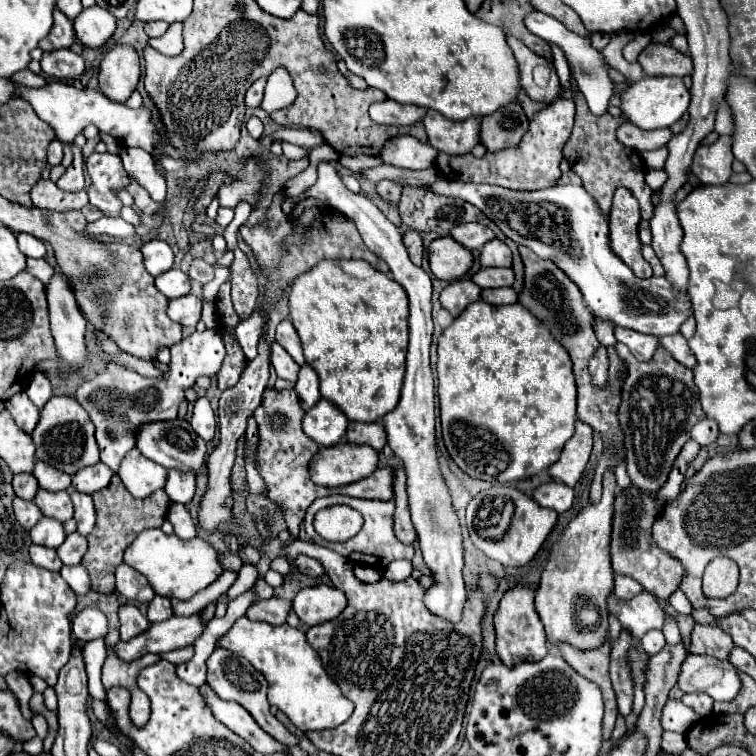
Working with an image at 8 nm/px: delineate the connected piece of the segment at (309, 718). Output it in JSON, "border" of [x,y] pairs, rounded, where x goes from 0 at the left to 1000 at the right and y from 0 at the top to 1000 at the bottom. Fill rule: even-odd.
{"border":[[[315,819],[310,829],[291,845],[291,856],[328,872],[354,903],[354,927],[365,933],[397,967],[423,967],[452,959],[468,940],[468,930],[458,925],[452,911],[431,890],[423,866],[413,858],[405,837],[394,829],[357,827],[349,821]]]}

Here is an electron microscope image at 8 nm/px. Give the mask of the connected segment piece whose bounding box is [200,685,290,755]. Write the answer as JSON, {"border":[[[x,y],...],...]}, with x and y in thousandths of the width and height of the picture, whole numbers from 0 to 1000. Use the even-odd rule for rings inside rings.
{"border":[[[275,906],[265,909],[275,935],[280,938],[283,948],[288,954],[294,954],[302,964],[307,964],[312,972],[317,972],[320,978],[325,978],[325,983],[331,983],[341,996],[378,996],[384,999],[384,991],[373,983],[368,983],[362,975],[352,972],[352,967],[347,967],[341,962],[341,956],[333,951],[333,946],[315,930],[310,927],[294,927],[283,919],[283,914]]]}

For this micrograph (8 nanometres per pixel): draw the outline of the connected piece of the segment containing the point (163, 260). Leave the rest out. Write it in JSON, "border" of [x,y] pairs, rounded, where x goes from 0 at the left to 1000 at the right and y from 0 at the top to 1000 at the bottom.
{"border":[[[206,316],[206,319],[190,321],[185,332],[190,337],[193,358],[201,366],[209,366],[217,358],[222,358],[222,356],[230,353],[230,335],[228,335],[228,329],[225,329],[225,324],[220,319],[209,319]]]}

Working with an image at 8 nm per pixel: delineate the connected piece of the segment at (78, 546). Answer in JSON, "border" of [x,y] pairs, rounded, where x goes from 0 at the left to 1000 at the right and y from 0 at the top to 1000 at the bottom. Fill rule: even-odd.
{"border":[[[98,702],[87,710],[87,716],[74,729],[85,747],[103,747],[108,742],[108,734],[114,731],[114,724],[116,724],[114,710],[108,710],[108,708],[103,708],[103,702]]]}

